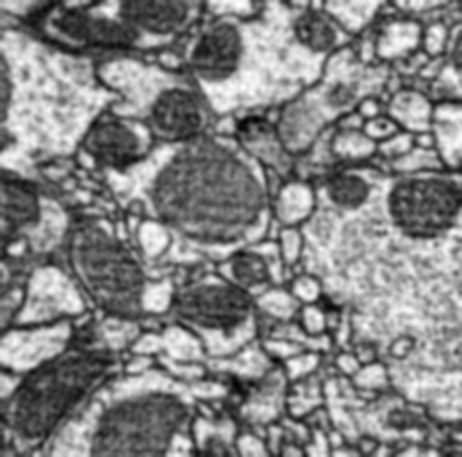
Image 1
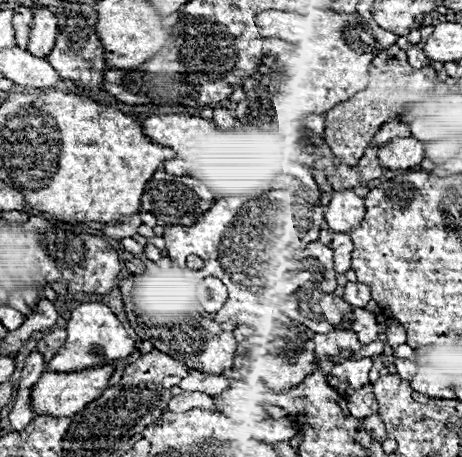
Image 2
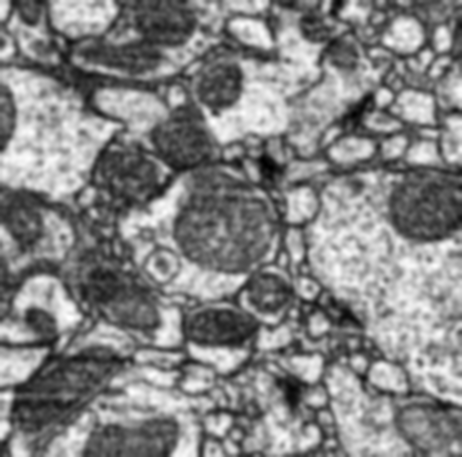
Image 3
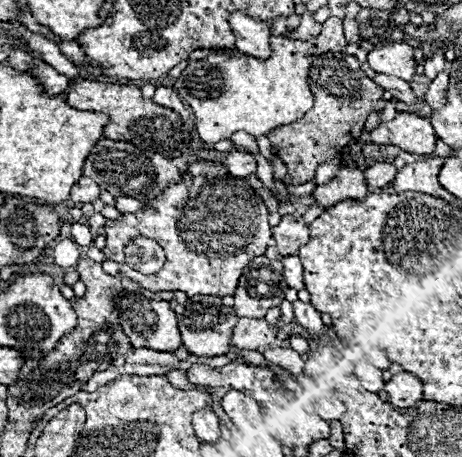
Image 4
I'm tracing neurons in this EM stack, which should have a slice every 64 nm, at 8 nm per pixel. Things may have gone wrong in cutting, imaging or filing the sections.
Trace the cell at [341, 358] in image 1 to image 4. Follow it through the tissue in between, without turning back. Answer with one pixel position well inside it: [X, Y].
[372, 380]

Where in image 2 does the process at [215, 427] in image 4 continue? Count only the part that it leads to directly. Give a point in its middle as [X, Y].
[275, 431]

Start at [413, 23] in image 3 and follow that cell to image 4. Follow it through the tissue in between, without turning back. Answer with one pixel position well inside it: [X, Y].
[397, 59]

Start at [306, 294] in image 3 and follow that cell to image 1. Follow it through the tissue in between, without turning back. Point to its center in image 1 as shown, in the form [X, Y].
[304, 288]

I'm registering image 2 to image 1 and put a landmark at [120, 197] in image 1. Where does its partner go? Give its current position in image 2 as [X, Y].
[177, 251]

